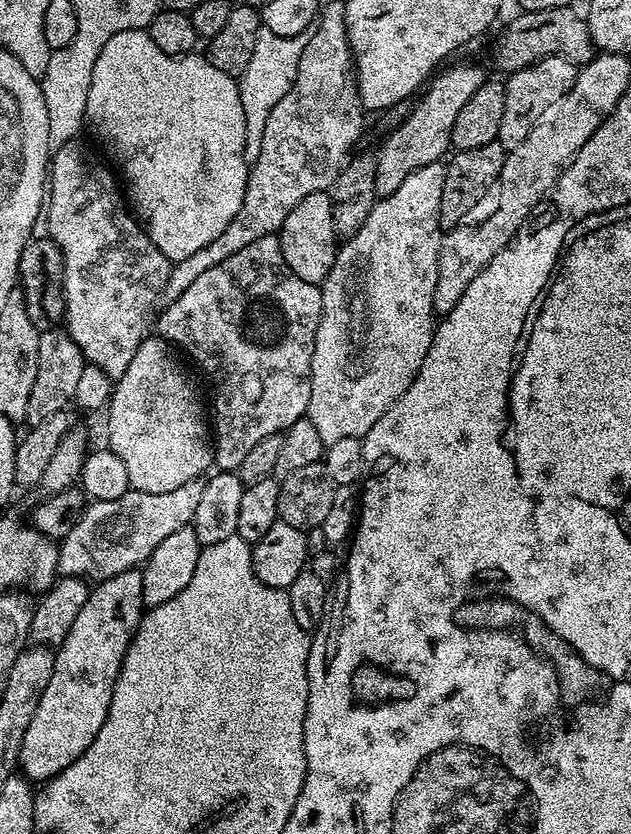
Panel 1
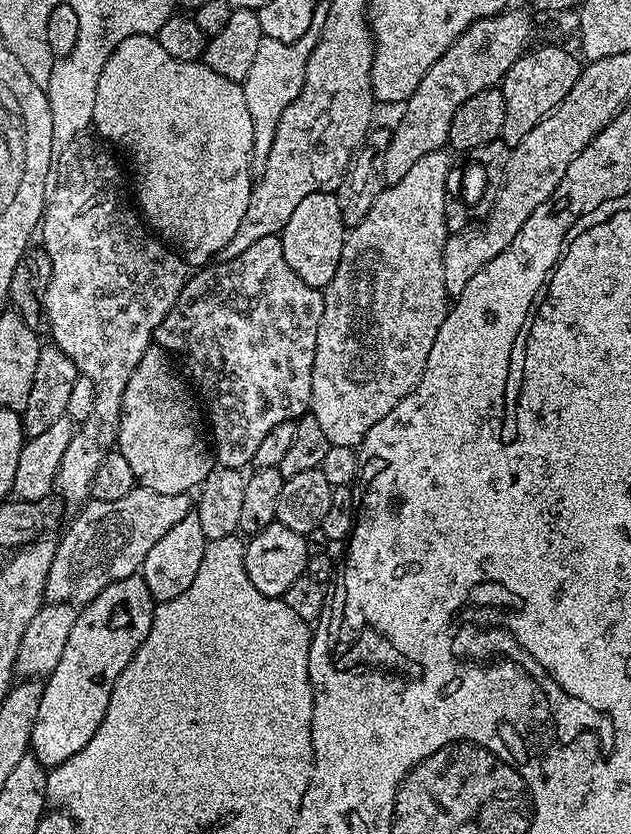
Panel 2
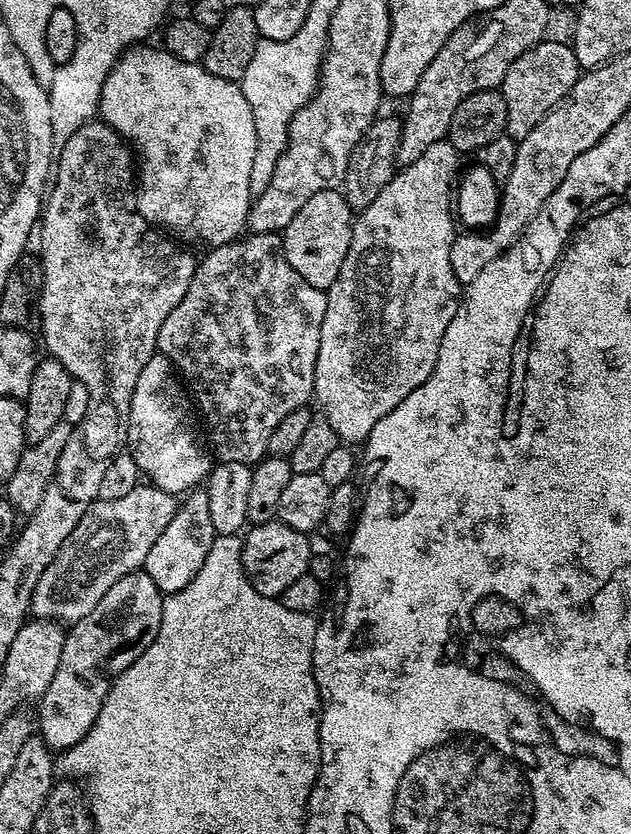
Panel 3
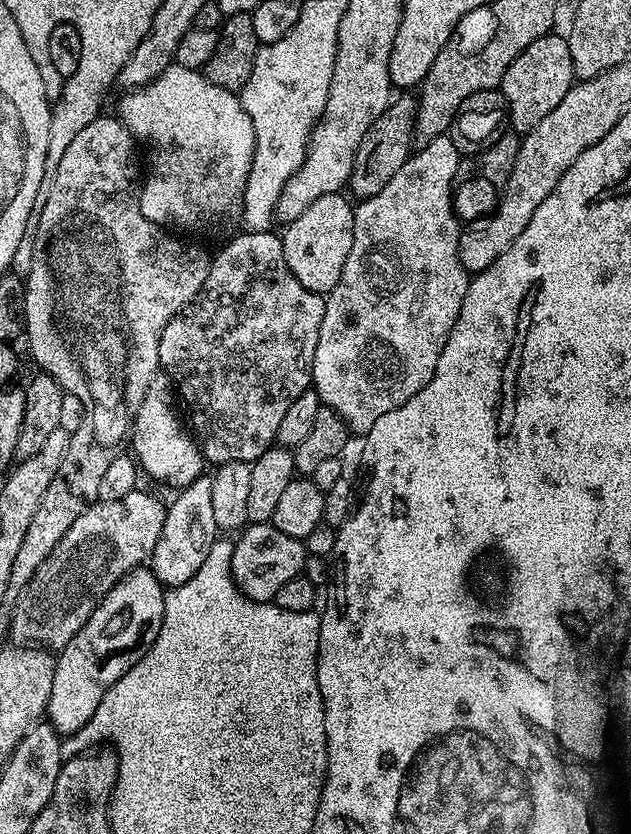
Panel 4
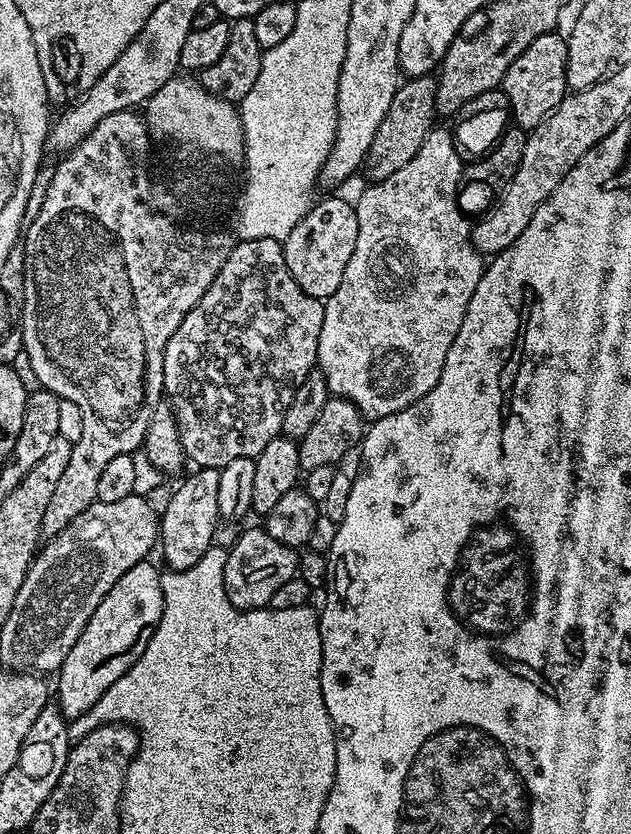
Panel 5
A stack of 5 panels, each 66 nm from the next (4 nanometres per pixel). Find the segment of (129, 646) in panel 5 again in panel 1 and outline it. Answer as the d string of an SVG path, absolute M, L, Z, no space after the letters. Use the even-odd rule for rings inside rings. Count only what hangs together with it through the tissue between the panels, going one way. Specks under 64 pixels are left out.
M131 568L122 574L114 574L114 578L99 581L89 591L82 610L78 610L78 618L74 618L70 634L66 634L64 641L55 649L54 674L50 674L50 683L42 693L42 702L38 702L38 710L34 710L34 718L30 718L26 738L22 738L18 768L29 781L47 782L62 770L66 770L66 766L73 764L87 750L90 742L94 742L98 730L102 730L120 667L146 611L142 598L143 577L144 573L140 568Z

